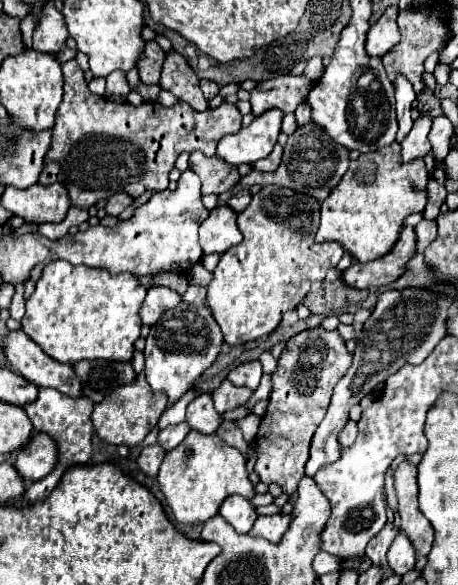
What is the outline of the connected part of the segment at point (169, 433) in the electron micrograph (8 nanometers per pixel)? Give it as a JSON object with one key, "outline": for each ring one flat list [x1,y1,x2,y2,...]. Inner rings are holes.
{"outline":[[181,422,181,424,175,424,175,426,167,426,165,430,161,430,159,432,159,438,157,438,157,442,169,452,169,450,173,450,175,446,179,446,181,442,183,442,183,438,189,434,189,424,185,424,185,422]]}

